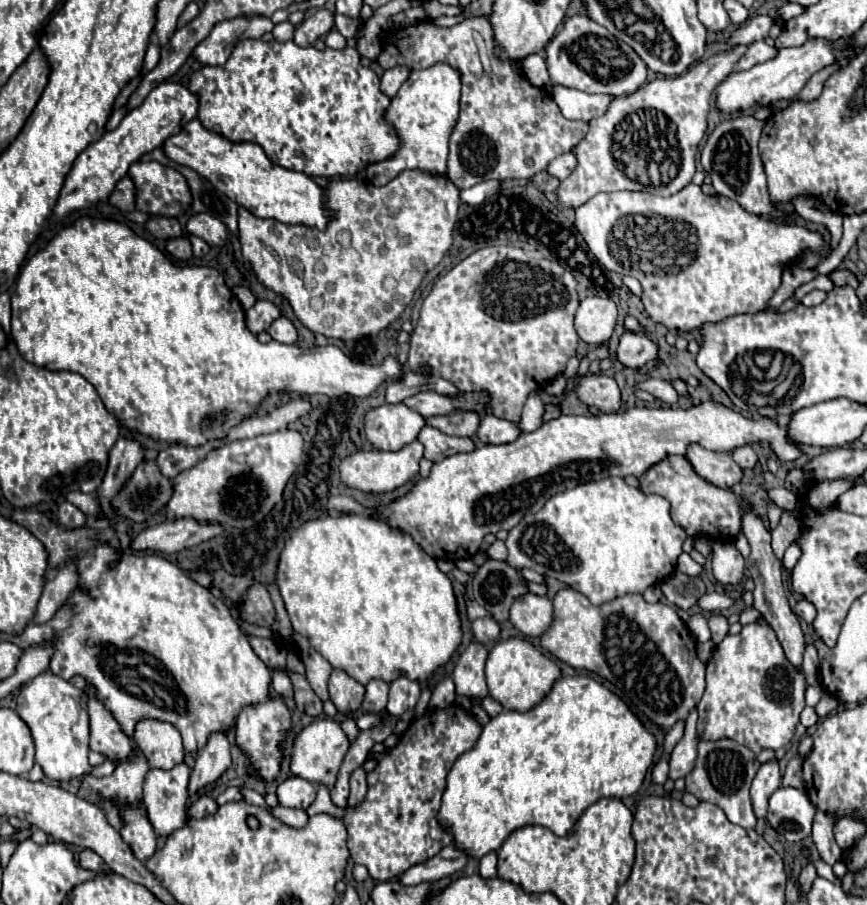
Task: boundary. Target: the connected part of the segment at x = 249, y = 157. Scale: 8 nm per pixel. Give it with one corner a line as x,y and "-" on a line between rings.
197,118
187,122
179,134
169,136
163,142
163,152
169,160
199,172
219,192
257,218
275,218
285,224
307,224
321,230
331,218
331,212
321,206
323,188
317,186
307,174
273,164
259,144
231,142
225,136
207,130

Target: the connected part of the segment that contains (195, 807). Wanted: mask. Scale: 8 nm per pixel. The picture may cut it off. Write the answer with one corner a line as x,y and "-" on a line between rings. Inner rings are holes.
201,796
195,804
191,804
189,816
191,816
191,818
205,818
205,816
209,816
209,814
215,814
217,808
219,808
219,806
217,806
215,800
211,800
209,796

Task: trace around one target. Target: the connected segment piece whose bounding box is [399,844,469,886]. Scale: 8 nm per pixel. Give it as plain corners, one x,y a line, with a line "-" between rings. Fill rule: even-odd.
451,844
451,846
443,848
439,854
435,854
433,858
407,868
399,876
399,882
403,886
417,886
419,882
433,882
433,880
439,880
445,876
453,876
455,872
461,872
461,868
467,864
467,860
469,858

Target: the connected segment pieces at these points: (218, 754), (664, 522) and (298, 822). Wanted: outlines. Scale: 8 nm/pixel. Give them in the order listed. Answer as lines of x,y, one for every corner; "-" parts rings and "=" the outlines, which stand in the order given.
211,734
207,746
199,752
195,768
189,778
189,794
195,794
199,788
215,782
231,766
229,740
227,734
=
603,478
551,496
537,514
525,516
509,530
505,544
509,550
507,564
517,570
531,568
579,590
591,600
591,604
603,604
631,592
643,592
645,588
667,579
683,552
681,546
685,538
685,530
671,522
665,498
655,494
647,496
633,486
627,486
623,478
=
283,806
273,808
271,814
275,818
279,818
283,824
293,826
293,828
303,828
307,824
307,820
309,820
309,816
307,816
305,810
291,810
291,808
283,808

